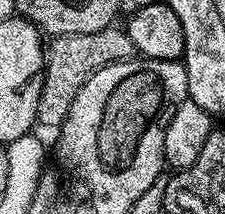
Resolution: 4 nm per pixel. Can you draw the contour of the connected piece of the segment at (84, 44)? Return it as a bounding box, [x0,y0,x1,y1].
[35,24,137,127]

